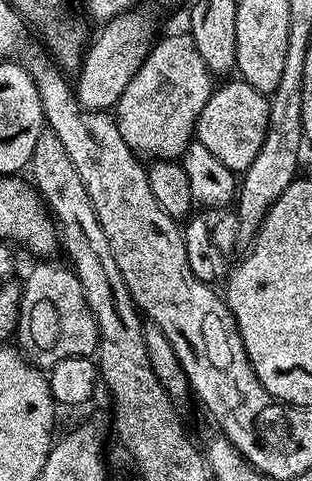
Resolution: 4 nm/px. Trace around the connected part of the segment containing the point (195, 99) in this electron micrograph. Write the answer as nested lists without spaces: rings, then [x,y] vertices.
[[[170,33],[157,40],[146,54],[145,61],[140,69],[128,81],[124,93],[118,98],[116,104],[116,118],[120,137],[132,148],[135,155],[147,157],[154,161],[174,161],[186,152],[186,146],[195,138],[194,126],[204,109],[204,105],[210,99],[212,90],[212,72],[204,65],[204,57],[194,44],[194,38],[189,33]]]

